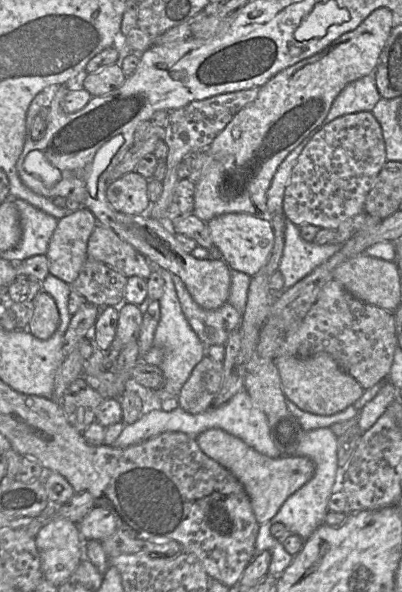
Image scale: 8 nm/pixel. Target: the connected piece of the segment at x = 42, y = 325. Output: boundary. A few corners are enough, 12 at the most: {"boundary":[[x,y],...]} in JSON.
{"boundary":[[41,290],[27,329],[49,339],[60,323],[54,299]]}

